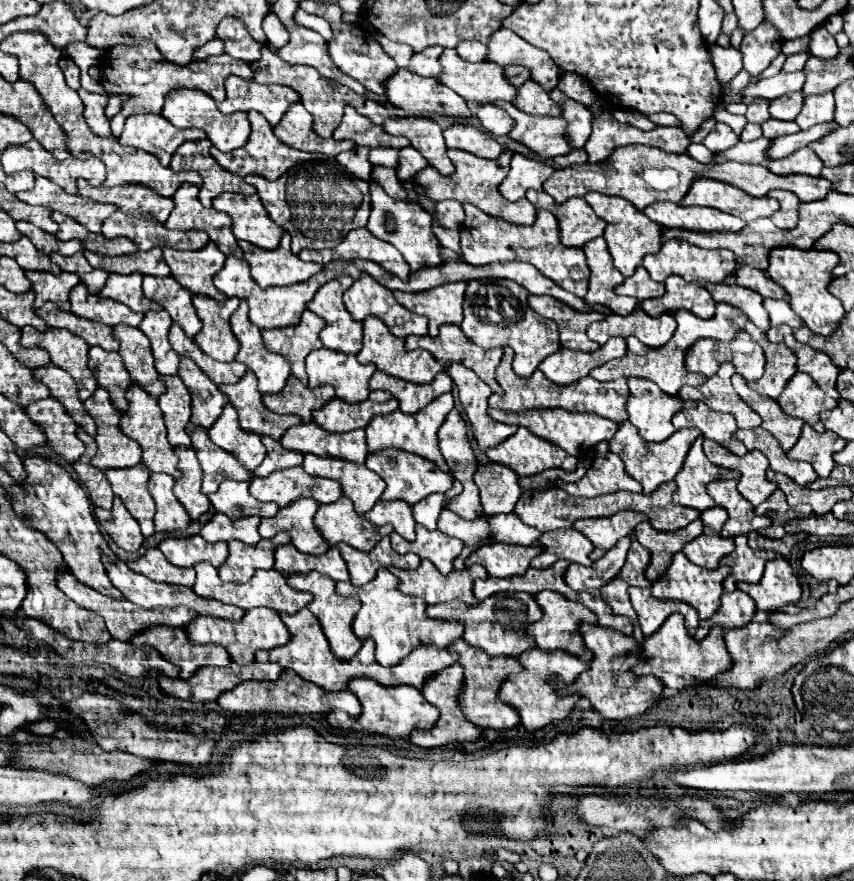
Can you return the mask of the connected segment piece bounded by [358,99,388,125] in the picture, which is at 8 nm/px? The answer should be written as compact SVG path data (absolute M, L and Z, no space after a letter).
M366 101L360 109L358 109L364 117L368 117L372 123L376 123L376 125L380 125L388 115L386 115L386 107L382 107L380 103L376 103L376 101Z

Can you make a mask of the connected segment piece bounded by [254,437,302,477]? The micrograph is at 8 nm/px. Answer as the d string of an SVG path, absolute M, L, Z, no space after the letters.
M262 437L262 443L268 449L268 453L266 453L266 459L258 465L254 477L266 477L272 471L302 465L302 455L300 453L292 453L292 451L284 451L280 441L272 441L270 437Z

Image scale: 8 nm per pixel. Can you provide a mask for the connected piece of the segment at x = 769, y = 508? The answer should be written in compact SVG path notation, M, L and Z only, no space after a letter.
M776 489L762 505L758 505L756 509L756 515L768 515L772 519L772 527L760 531L764 537L772 537L772 539L778 539L778 537L784 537L784 525L794 519L794 517L802 517L806 513L800 511L800 507L792 509L786 501L784 501L784 493L780 493L780 489Z

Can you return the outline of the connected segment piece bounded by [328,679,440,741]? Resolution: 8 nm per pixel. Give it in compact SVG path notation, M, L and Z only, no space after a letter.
M352 679L350 691L364 705L364 713L358 719L348 717L342 711L328 713L328 723L334 729L358 731L358 733L376 733L376 735L386 735L386 737L392 737L392 739L410 741L410 735L412 735L414 729L428 731L428 729L434 727L434 723L440 717L440 711L434 705L430 705L418 689L412 689L410 685L398 685L398 687L384 689L382 685L376 685L376 681L372 681L372 679Z

